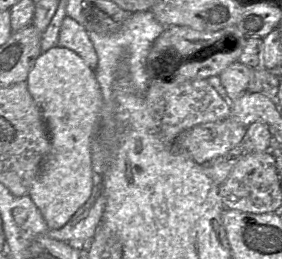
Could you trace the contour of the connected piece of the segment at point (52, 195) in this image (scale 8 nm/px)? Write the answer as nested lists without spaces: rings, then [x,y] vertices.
[[[65,47],[42,53],[29,72],[27,84],[42,112],[51,142],[29,196],[48,228],[59,229],[93,194],[93,138],[101,121],[103,96],[95,71],[77,53]]]

